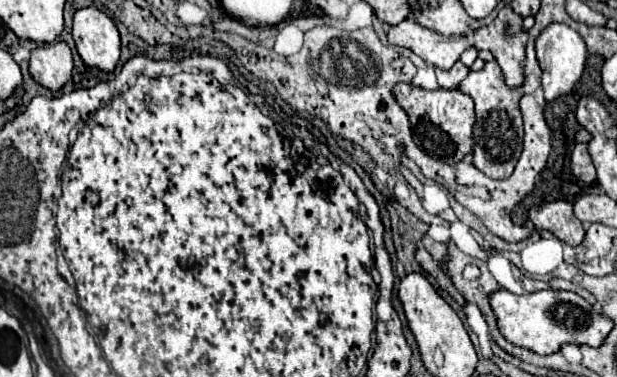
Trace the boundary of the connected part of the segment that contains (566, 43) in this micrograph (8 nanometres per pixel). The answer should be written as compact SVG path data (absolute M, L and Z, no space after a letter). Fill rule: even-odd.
M551 23L551 25L547 25L539 33L539 37L535 39L535 53L537 53L539 67L543 69L541 87L545 91L545 99L547 101L553 101L553 99L569 93L573 89L575 81L583 75L585 59L587 59L585 41L569 25L563 25L563 23Z

